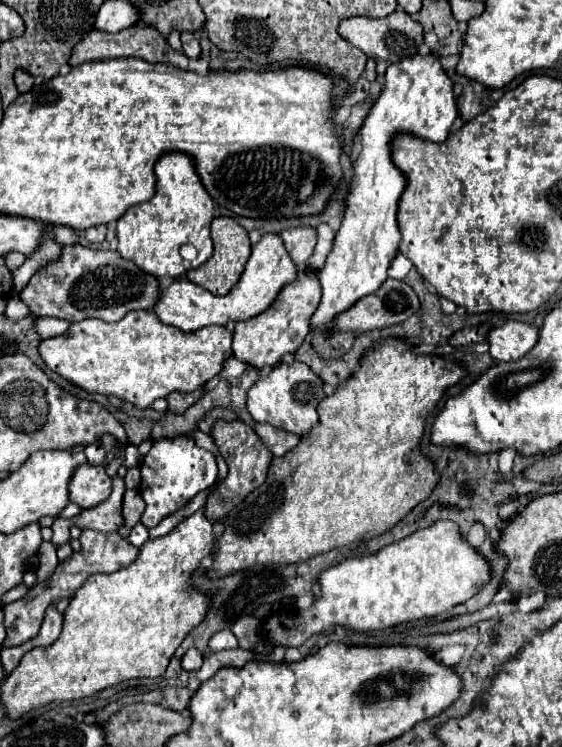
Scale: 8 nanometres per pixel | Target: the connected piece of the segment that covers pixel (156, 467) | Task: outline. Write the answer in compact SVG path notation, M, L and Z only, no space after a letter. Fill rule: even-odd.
M179 435L155 441L151 451L141 459L139 493L145 501L141 523L145 527L157 527L165 517L185 507L197 493L209 489L215 481L217 481L215 455L197 447L193 439Z

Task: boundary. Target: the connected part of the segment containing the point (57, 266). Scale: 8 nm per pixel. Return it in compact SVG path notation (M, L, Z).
M65 245L63 255L31 277L21 291L21 299L35 317L57 317L69 323L87 317L119 321L133 309L151 309L159 299L157 277L141 271L133 261L123 259L117 251L91 249L85 245Z

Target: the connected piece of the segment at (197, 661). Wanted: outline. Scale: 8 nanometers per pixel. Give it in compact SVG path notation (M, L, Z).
M189 649L181 659L183 671L197 671L201 665L203 665L203 655L197 649Z

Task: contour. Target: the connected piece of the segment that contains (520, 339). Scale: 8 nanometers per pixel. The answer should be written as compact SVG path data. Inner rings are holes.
M507 319L489 331L489 355L495 361L519 361L537 343L539 329L535 325Z

